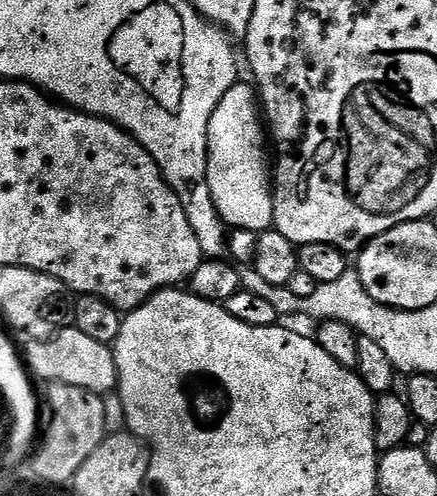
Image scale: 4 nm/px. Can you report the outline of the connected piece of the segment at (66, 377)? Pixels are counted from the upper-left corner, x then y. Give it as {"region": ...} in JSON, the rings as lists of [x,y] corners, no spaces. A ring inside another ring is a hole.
{"region":[[[75,328],[62,331],[57,338],[48,338],[45,342],[30,343],[25,350],[22,350],[22,358],[27,369],[35,377],[37,374],[42,380],[41,383],[44,384],[61,382],[101,396],[108,396],[108,393],[111,390],[113,393],[118,386],[118,368],[113,347],[98,344],[98,340],[86,336],[86,332]]]}

